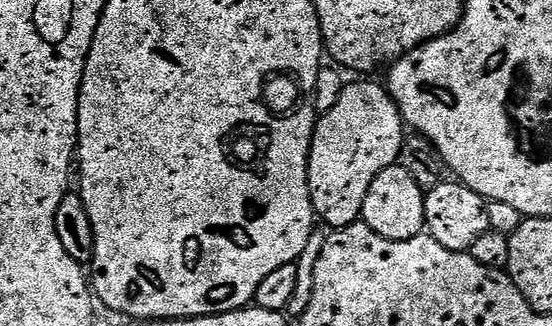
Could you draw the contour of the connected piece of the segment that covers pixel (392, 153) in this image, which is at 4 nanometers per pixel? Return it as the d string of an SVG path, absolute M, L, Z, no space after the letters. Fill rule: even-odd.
M348 82L344 86L337 105L333 105L329 113L316 118L315 132L311 138L311 148L307 158L307 184L318 222L328 223L328 228L331 229L348 227L360 222L365 205L365 193L369 193L369 185L373 185L373 177L377 177L377 173L399 163L404 138L403 118L386 86L382 82Z

